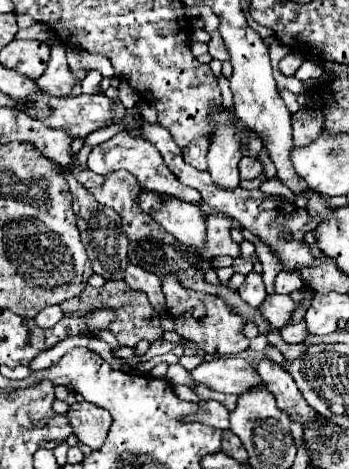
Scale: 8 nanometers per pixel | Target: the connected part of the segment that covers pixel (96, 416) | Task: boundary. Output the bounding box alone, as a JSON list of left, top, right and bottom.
[67,402,111,450]

